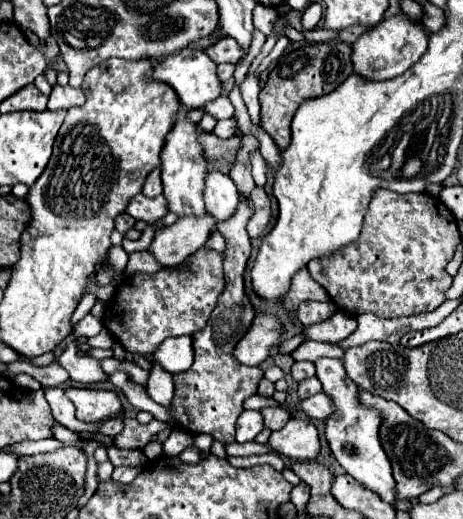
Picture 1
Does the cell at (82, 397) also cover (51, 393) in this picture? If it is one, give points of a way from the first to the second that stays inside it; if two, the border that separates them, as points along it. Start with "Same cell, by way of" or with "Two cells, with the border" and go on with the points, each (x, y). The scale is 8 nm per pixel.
Two cells, with the border (65, 390), (66, 396), (68, 396), (68, 398), (74, 403), (75, 415), (78, 420), (87, 423), (92, 423), (99, 422), (103, 419), (107, 419)

